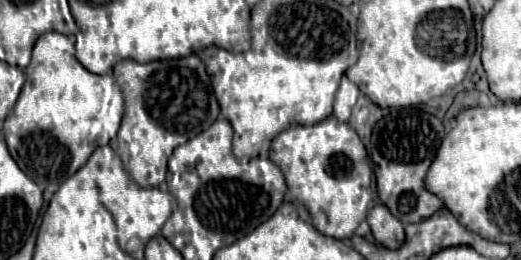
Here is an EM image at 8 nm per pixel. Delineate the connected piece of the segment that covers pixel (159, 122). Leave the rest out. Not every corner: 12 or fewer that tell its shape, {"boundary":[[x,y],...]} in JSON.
{"boundary":[[195,54],[121,60],[119,148],[159,186],[179,144],[219,116]]}

